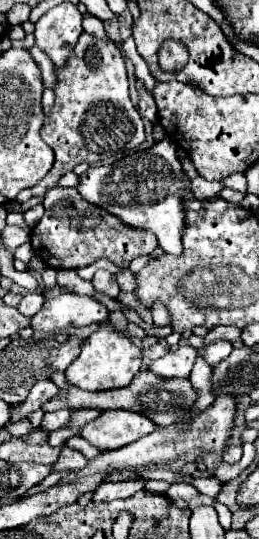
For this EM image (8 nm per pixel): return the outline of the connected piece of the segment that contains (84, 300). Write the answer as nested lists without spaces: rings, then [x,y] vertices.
[[[74,292],[48,298],[42,310],[32,318],[34,330],[54,330],[68,326],[90,326],[108,320],[108,310],[92,296]]]

